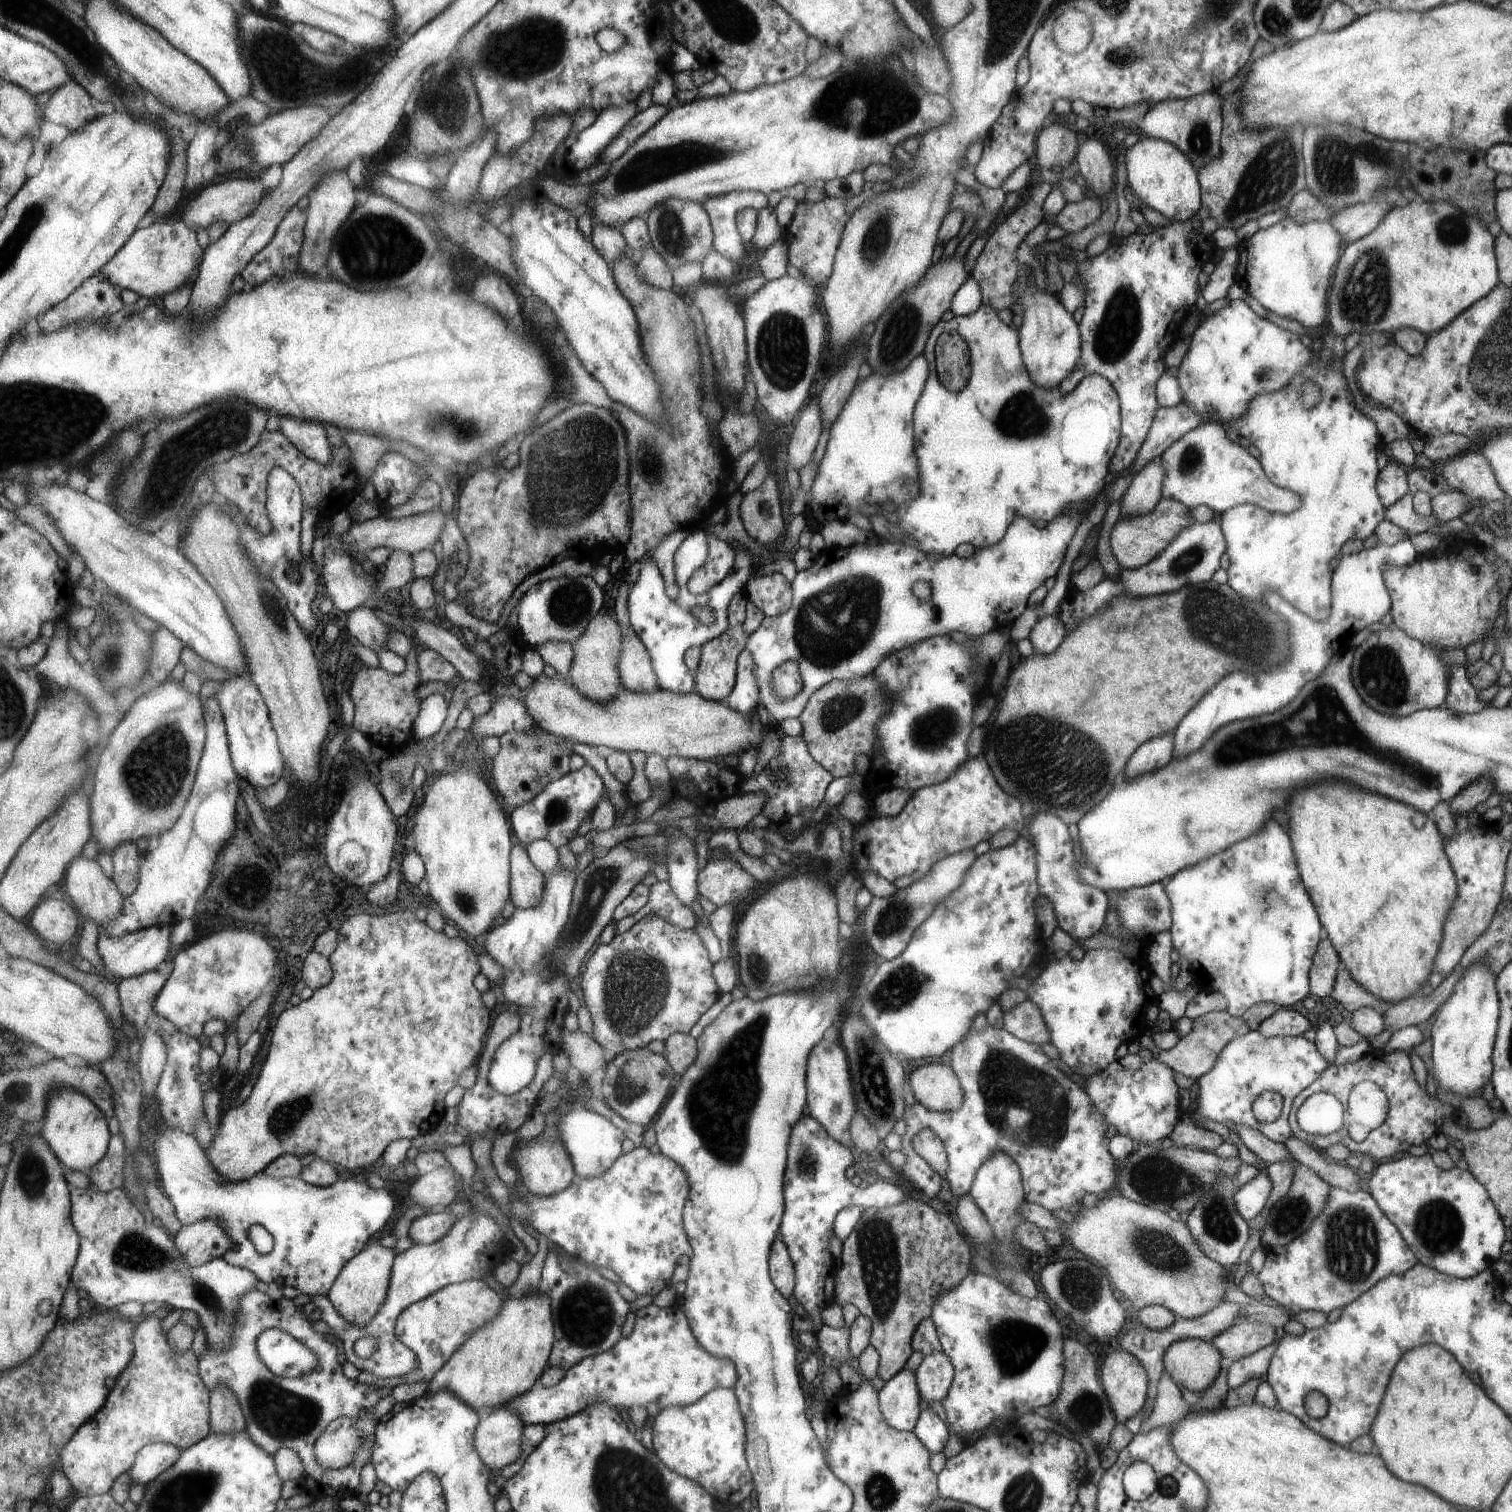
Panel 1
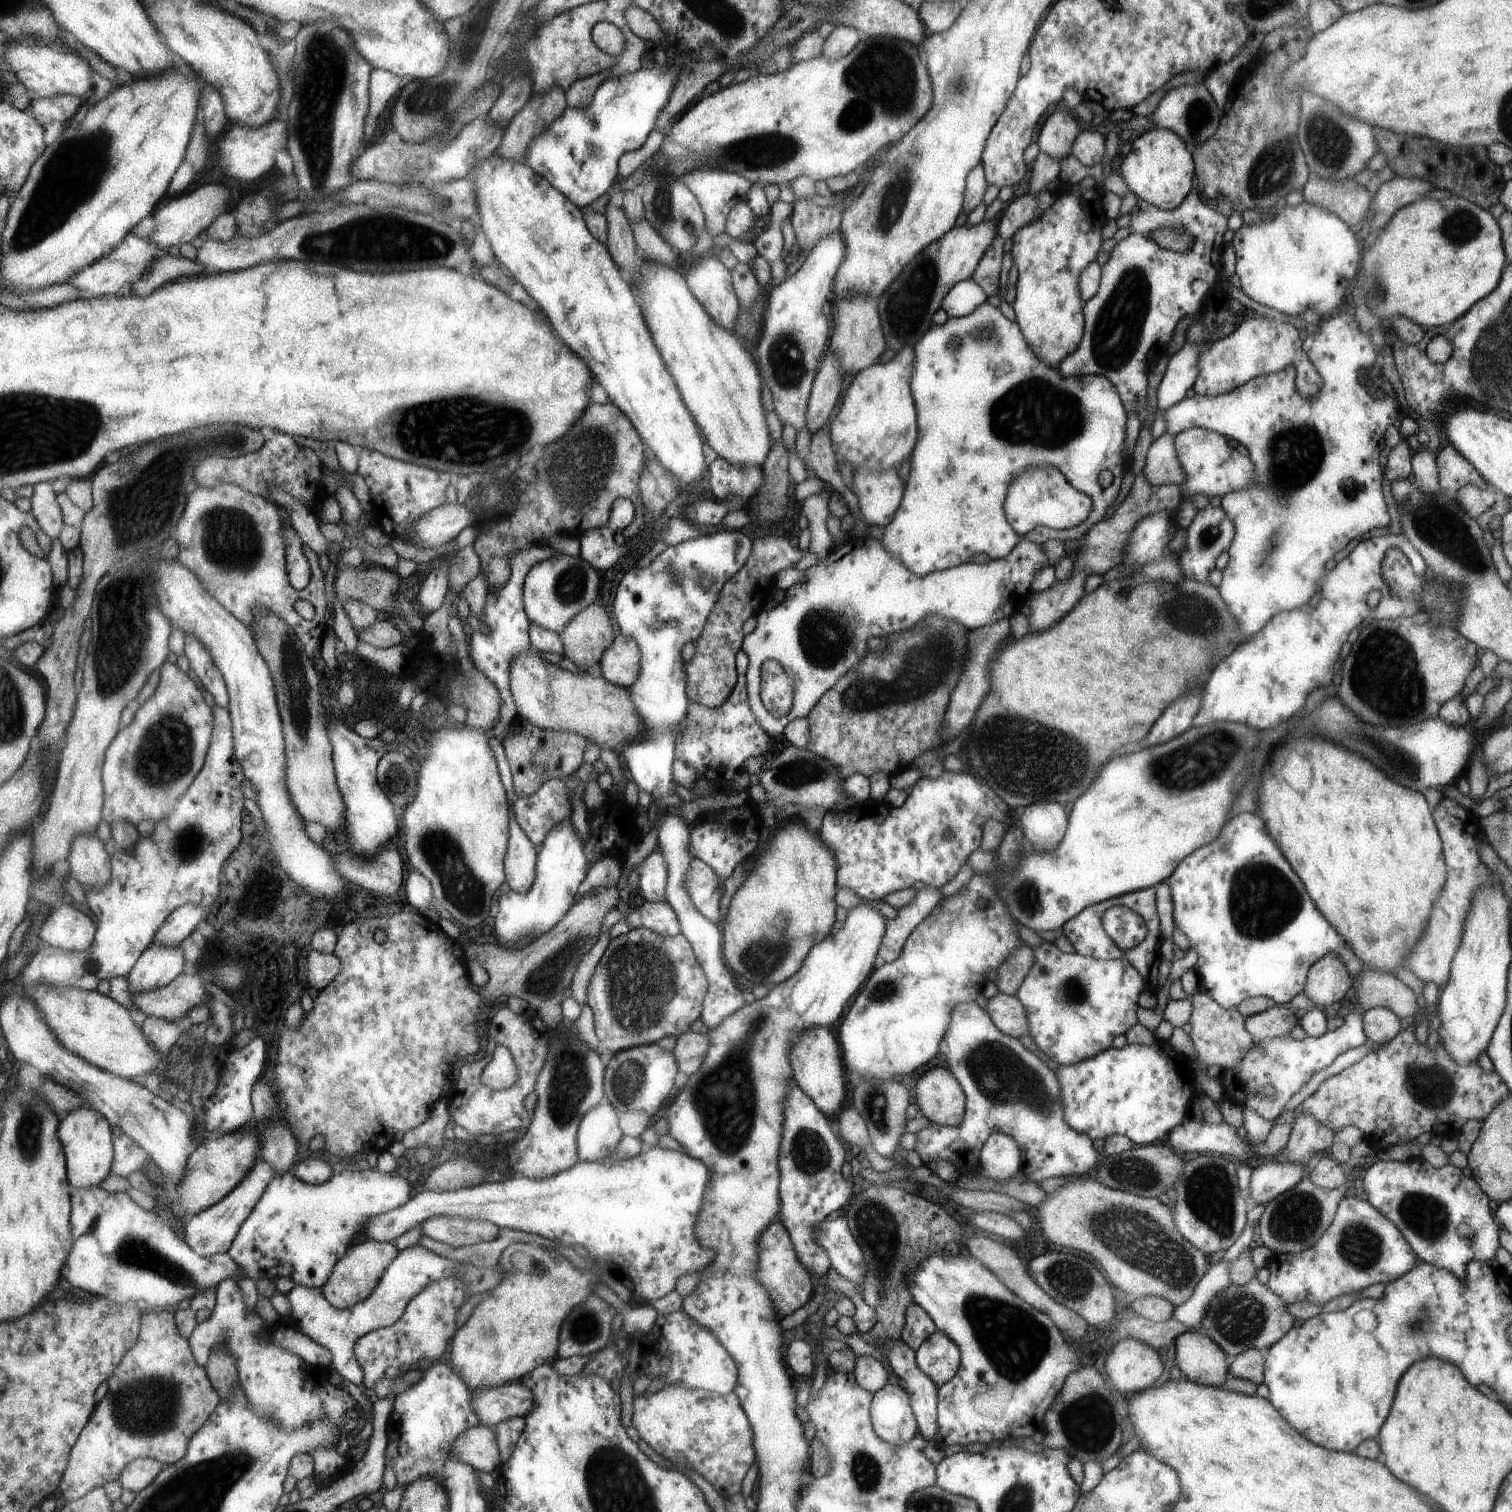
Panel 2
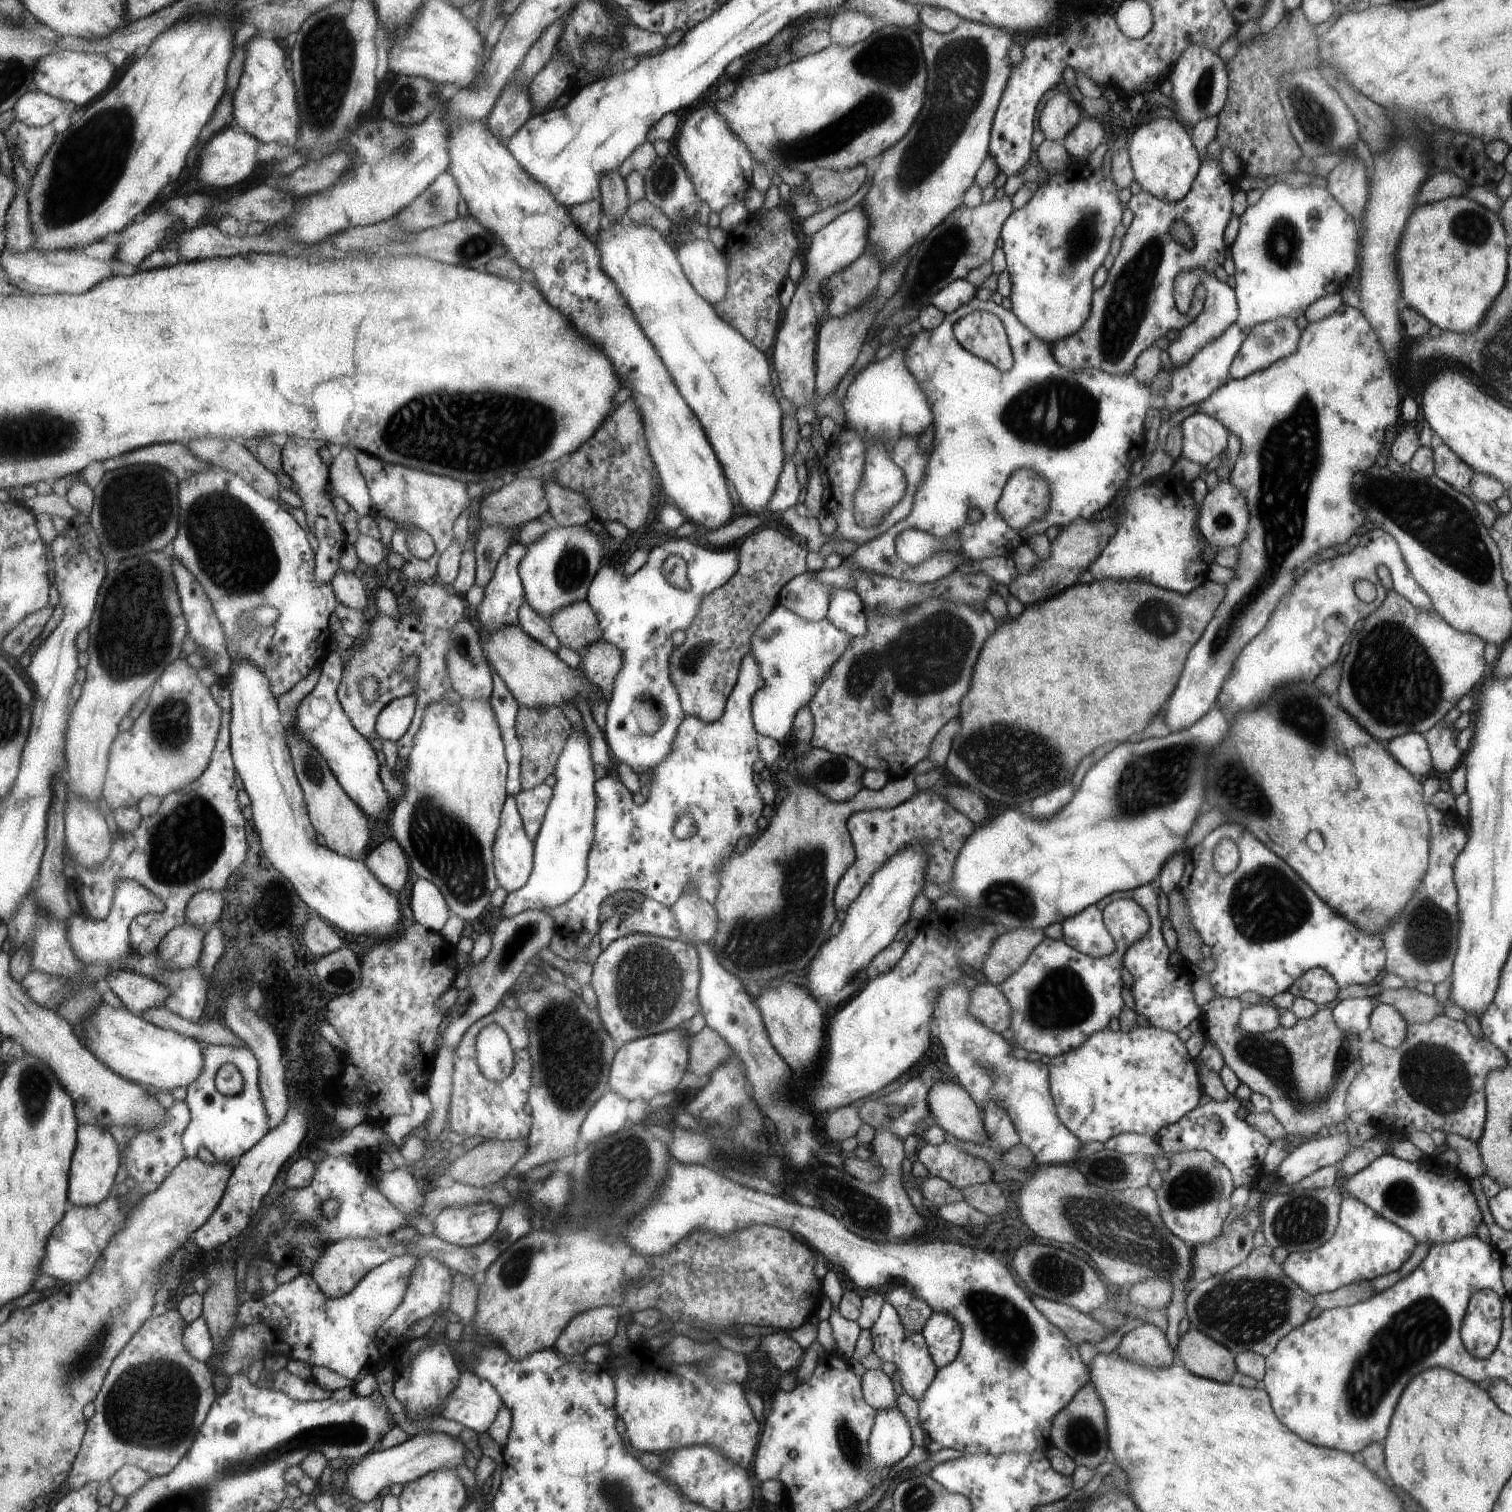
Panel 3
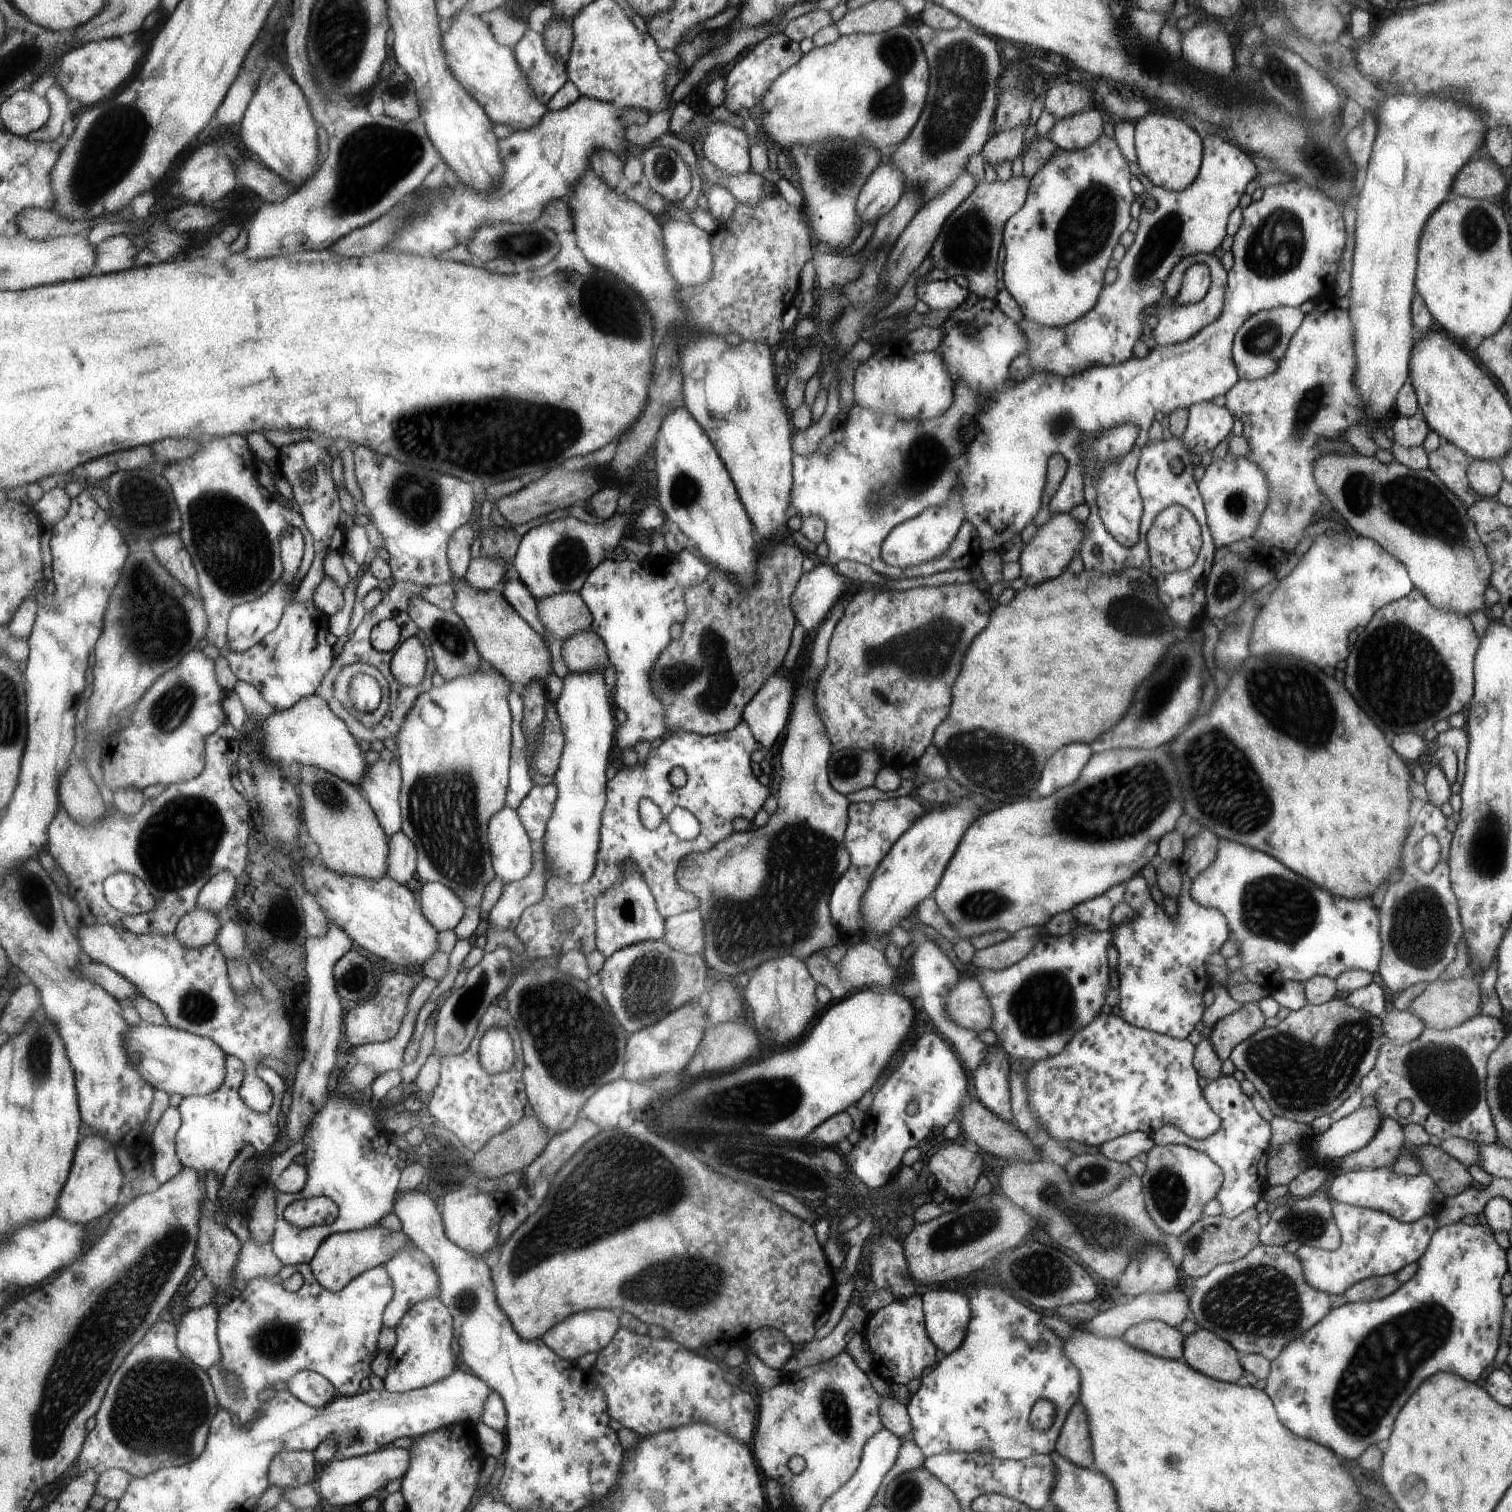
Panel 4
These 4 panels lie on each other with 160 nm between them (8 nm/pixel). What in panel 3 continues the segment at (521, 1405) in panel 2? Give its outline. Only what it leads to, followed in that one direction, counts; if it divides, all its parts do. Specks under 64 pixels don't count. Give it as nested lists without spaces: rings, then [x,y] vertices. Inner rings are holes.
[[[474,1371],[463,1372],[460,1385],[439,1416],[460,1422],[477,1433],[487,1433],[504,1406],[504,1398],[492,1382]]]

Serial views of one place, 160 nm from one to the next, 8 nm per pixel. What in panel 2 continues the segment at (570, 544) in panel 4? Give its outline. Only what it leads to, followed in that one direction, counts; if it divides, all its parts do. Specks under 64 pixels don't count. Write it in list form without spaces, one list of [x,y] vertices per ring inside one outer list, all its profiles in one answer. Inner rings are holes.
[[[559,554],[537,563],[530,570],[524,586],[524,603],[530,621],[561,634],[583,609],[599,601],[599,573],[581,554],[575,558]]]

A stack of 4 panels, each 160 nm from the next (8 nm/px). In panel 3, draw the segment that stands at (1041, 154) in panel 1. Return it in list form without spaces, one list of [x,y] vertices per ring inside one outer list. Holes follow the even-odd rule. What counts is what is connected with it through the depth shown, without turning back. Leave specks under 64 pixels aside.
[[[1055,94],[1041,108],[1037,124],[1045,139],[1061,142],[1081,117],[1080,107],[1070,94]]]

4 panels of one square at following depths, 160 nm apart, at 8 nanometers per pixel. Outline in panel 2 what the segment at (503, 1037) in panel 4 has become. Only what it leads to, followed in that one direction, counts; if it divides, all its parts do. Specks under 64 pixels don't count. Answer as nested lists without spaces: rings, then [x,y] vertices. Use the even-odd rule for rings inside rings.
[[[499,1045],[492,1061],[484,1068],[484,1083],[489,1088],[502,1091],[510,1089],[519,1077],[515,1054],[507,1045]]]

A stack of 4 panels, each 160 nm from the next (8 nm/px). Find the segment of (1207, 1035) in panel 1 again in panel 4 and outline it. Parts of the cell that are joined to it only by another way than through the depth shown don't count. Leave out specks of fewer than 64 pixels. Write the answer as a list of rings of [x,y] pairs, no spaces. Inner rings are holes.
[[[1333,997],[1320,1005],[1310,1005],[1307,1003],[1299,1010],[1289,1011],[1289,1014],[1287,1014],[1283,1020],[1280,1020],[1279,1024],[1275,1027],[1263,1027],[1256,1033],[1253,1033],[1251,1037],[1247,1037],[1244,1041],[1241,1041],[1239,1045],[1233,1047],[1228,1058],[1233,1063],[1235,1070],[1240,1070],[1244,1074],[1244,1078],[1253,1084],[1255,1090],[1269,1105],[1275,1117],[1310,1125],[1317,1116],[1331,1114],[1333,1110],[1343,1104],[1347,1098],[1351,1097],[1352,1094],[1356,1092],[1357,1088],[1360,1086],[1361,1080],[1374,1067],[1380,1046],[1385,1043],[1389,1043],[1389,1039],[1384,1035],[1381,1017],[1367,1014],[1365,1011],[1351,1007],[1345,1000]]]

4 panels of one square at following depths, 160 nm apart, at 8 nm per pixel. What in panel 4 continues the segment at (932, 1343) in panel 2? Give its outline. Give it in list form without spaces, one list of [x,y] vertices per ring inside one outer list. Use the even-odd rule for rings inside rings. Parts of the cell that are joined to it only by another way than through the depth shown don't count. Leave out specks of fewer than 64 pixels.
[[[931,1290],[923,1298],[924,1325],[933,1344],[943,1352],[960,1348],[967,1336],[971,1308],[966,1292],[960,1290]]]

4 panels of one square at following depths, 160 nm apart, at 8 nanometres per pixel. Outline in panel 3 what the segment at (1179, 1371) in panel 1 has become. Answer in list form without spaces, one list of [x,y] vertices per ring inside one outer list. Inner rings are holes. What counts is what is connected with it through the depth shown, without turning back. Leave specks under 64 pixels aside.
[[[1189,1328],[1178,1338],[1176,1361],[1194,1375],[1229,1382],[1235,1372],[1233,1354],[1201,1330]]]

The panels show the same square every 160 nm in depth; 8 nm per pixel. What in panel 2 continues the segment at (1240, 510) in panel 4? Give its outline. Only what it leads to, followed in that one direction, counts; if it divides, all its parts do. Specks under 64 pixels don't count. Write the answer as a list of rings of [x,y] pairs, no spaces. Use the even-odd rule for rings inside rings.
[[[1207,504],[1199,509],[1185,529],[1185,546],[1177,554],[1180,558],[1181,568],[1183,568],[1184,578],[1201,582],[1207,580],[1207,574],[1214,567],[1215,558],[1223,550],[1228,550],[1234,534],[1235,527],[1220,506],[1212,508]]]

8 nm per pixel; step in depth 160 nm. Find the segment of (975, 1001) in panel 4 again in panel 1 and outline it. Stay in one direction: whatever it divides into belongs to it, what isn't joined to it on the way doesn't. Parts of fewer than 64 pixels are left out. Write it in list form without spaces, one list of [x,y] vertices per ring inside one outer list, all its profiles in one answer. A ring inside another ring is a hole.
[[[1027,999],[1011,1010],[1002,1011],[1003,1029],[1025,1042],[1043,1045],[1050,1042],[1040,1007]]]

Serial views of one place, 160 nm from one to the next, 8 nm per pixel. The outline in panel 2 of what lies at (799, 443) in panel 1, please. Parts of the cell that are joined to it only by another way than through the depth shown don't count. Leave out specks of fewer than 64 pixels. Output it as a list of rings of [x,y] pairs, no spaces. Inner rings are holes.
[[[825,350],[820,369],[817,370],[813,381],[806,412],[807,421],[805,421],[805,427],[810,435],[826,423],[831,408],[837,402],[839,384],[843,375],[840,374],[840,369],[832,358],[832,352]]]

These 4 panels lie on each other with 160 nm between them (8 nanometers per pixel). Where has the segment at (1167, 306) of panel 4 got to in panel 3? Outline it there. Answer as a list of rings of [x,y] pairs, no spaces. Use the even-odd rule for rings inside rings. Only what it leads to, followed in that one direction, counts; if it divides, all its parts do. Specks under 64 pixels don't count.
[[[1194,267],[1195,270],[1182,270],[1177,274],[1177,294],[1189,294],[1196,286],[1202,285],[1205,291],[1205,298],[1202,304],[1202,311],[1187,325],[1178,330],[1177,340],[1161,343],[1164,347],[1170,361],[1175,367],[1183,366],[1201,350],[1206,343],[1215,340],[1228,326],[1231,326],[1237,320],[1237,305],[1235,291],[1226,283],[1219,282],[1213,274],[1209,275],[1207,271]]]

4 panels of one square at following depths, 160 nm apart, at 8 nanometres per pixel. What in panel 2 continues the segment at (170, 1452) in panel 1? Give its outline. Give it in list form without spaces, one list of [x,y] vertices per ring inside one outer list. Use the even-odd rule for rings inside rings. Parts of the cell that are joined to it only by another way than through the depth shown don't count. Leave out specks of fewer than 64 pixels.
[[[138,1458],[130,1462],[119,1478],[124,1490],[140,1493],[163,1472],[164,1464],[154,1458]]]

